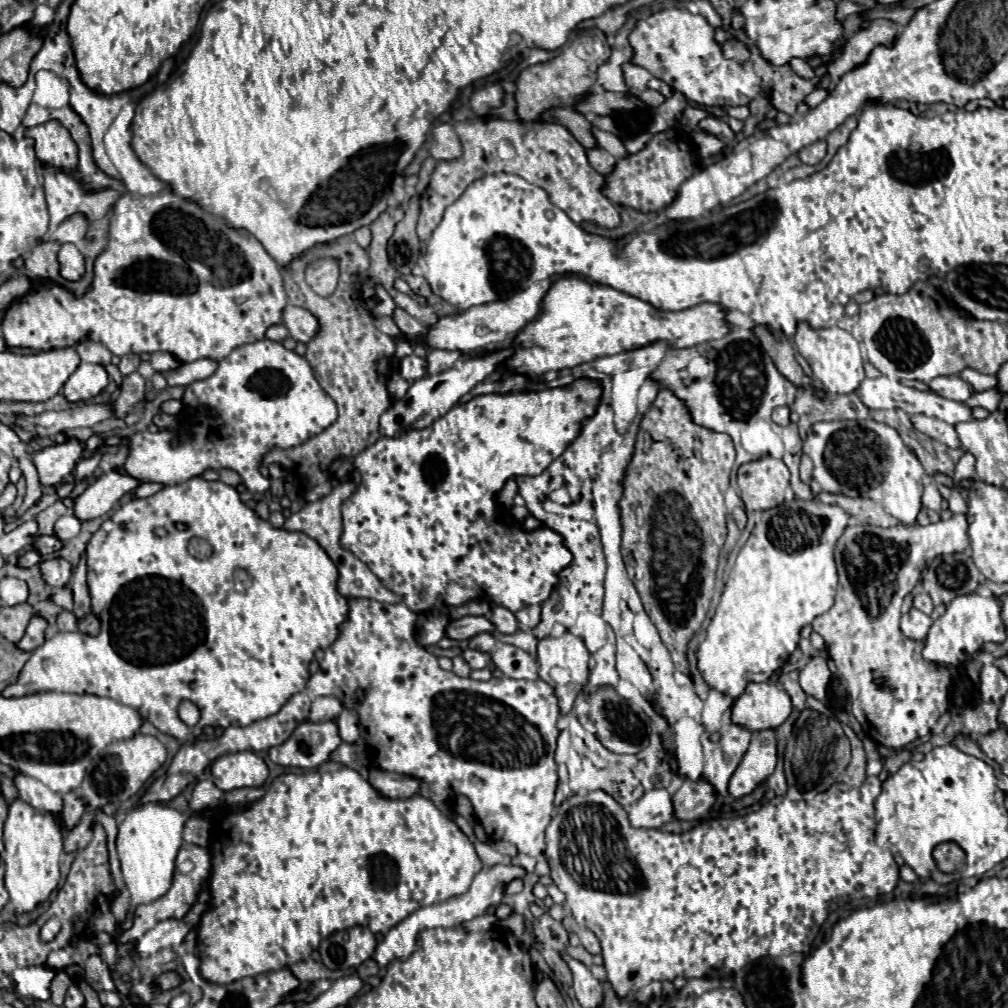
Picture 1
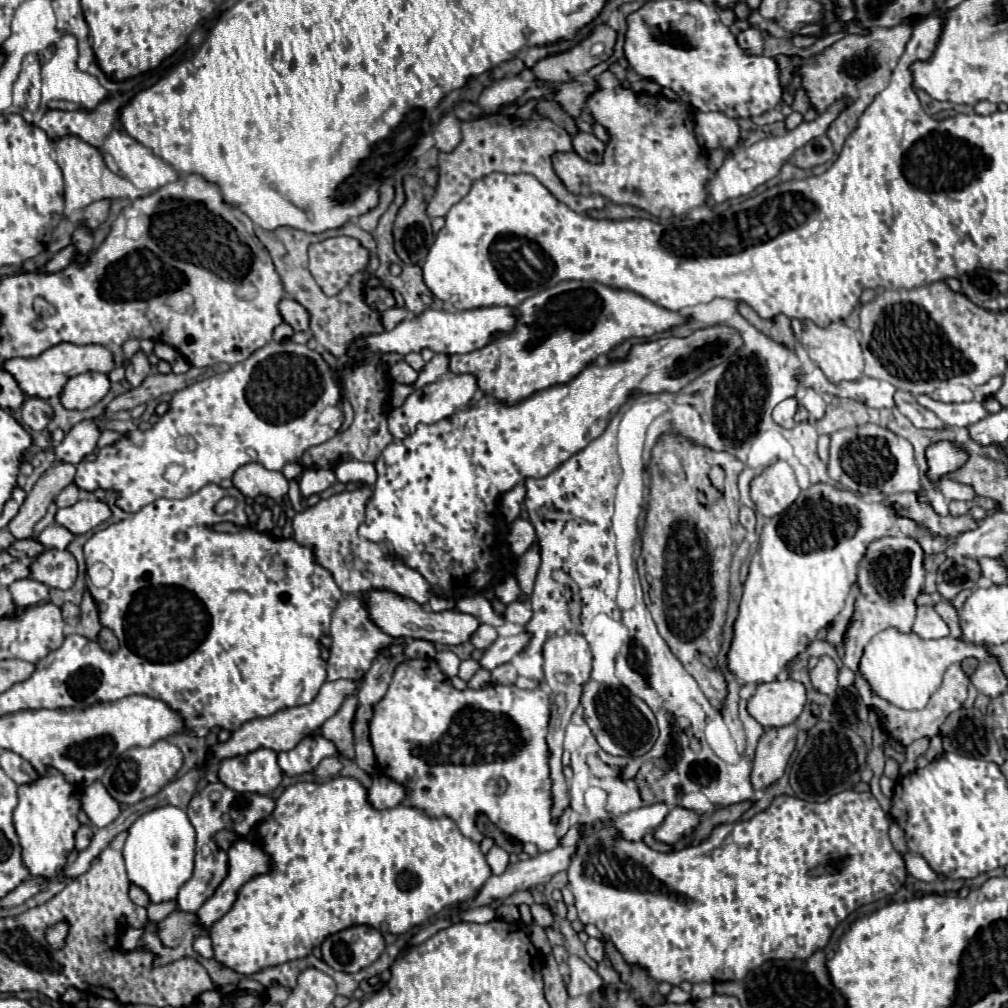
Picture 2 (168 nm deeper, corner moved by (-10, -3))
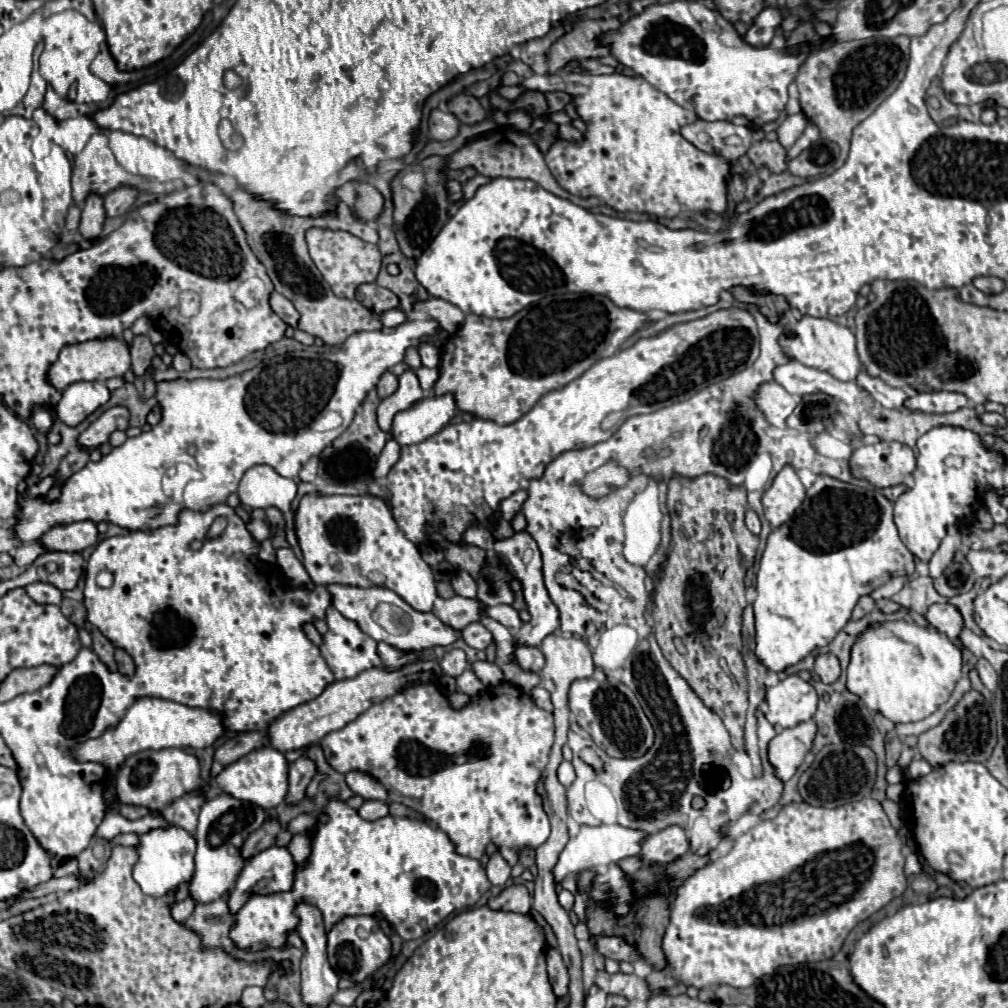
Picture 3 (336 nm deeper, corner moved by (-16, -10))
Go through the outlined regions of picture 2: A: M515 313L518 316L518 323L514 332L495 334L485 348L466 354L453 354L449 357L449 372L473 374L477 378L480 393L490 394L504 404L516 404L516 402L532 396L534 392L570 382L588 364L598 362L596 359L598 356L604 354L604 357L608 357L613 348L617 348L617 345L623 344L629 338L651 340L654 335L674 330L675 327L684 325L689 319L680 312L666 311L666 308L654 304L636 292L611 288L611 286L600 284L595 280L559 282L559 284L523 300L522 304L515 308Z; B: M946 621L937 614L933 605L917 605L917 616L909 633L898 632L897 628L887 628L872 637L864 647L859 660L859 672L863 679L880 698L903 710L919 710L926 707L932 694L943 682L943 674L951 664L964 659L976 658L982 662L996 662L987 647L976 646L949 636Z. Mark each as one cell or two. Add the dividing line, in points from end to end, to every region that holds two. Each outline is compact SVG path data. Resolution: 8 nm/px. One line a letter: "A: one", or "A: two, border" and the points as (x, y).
A: one
B: two, border (911, 631), (925, 639), (938, 639), (948, 635)

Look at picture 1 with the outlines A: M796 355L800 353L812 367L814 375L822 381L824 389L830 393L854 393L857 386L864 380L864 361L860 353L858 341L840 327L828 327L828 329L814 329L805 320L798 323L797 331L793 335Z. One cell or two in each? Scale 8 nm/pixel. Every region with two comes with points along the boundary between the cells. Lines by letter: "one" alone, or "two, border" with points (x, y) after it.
A: one

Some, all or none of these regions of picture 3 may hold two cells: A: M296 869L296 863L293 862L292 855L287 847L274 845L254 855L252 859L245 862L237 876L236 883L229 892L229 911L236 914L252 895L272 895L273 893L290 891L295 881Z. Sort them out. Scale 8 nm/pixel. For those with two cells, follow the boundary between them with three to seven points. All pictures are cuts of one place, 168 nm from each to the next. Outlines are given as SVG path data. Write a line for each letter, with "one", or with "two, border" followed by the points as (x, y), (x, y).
A: one

